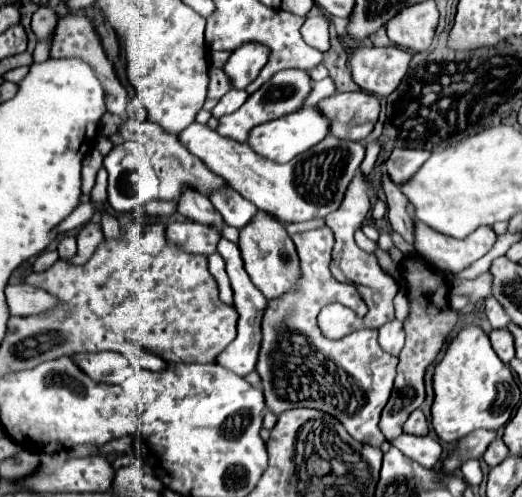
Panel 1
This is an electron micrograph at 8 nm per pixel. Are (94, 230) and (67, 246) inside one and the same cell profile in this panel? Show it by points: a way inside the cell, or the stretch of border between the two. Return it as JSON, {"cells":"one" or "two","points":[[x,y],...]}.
{"cells":"two","points":[[71,262],[75,258],[75,255],[77,255],[78,247],[76,237]]}

